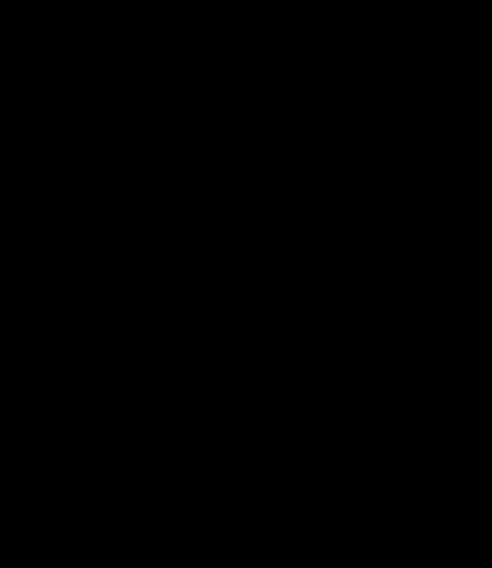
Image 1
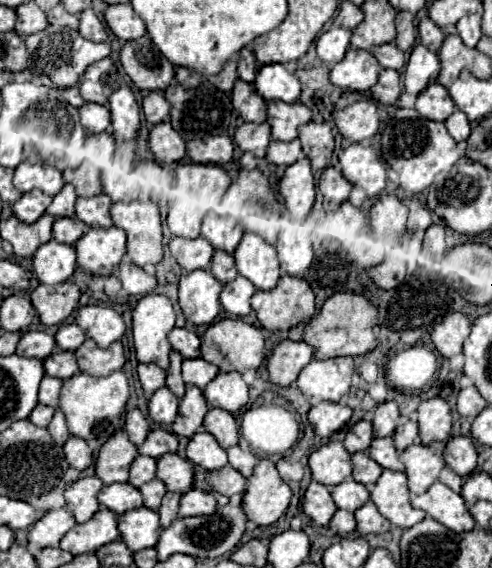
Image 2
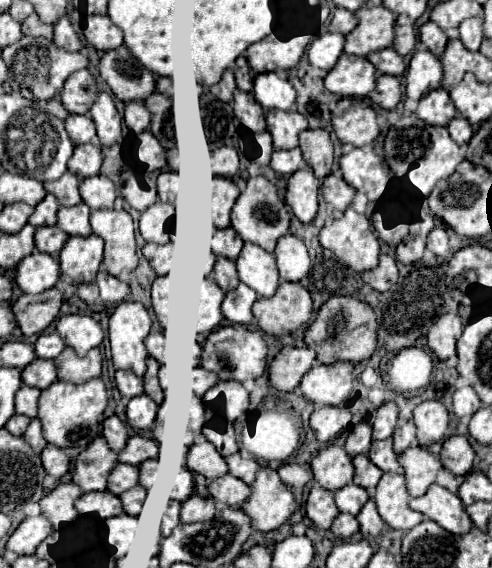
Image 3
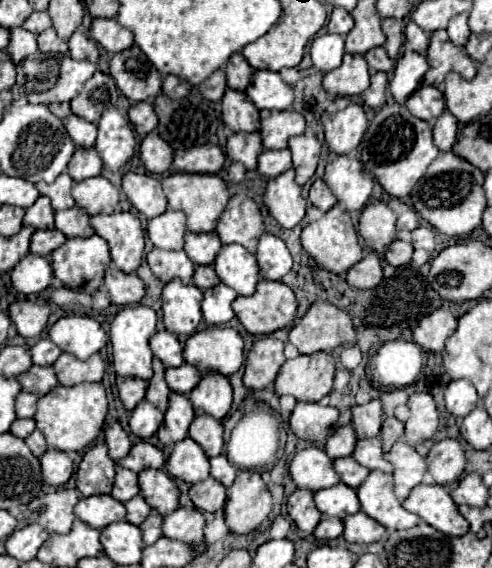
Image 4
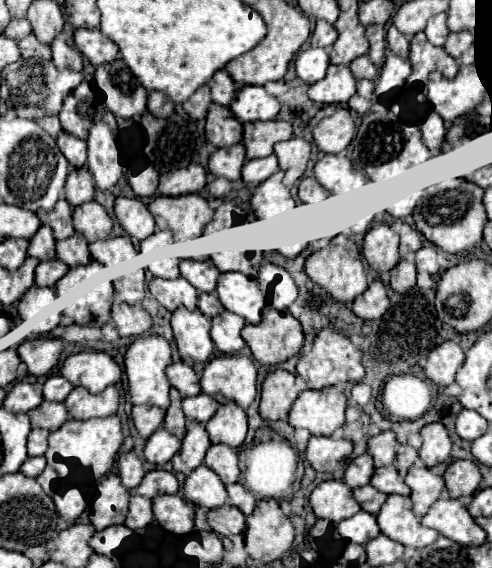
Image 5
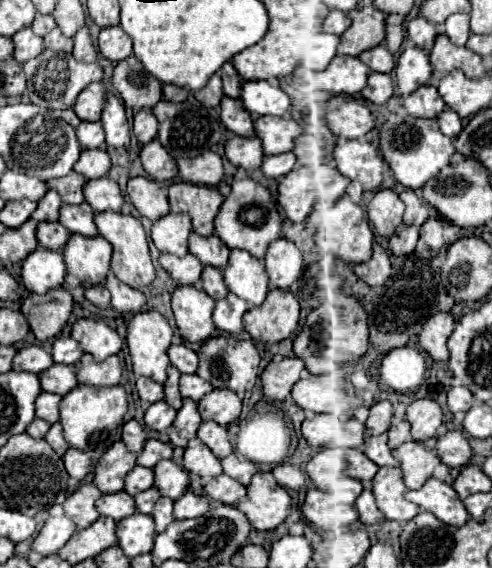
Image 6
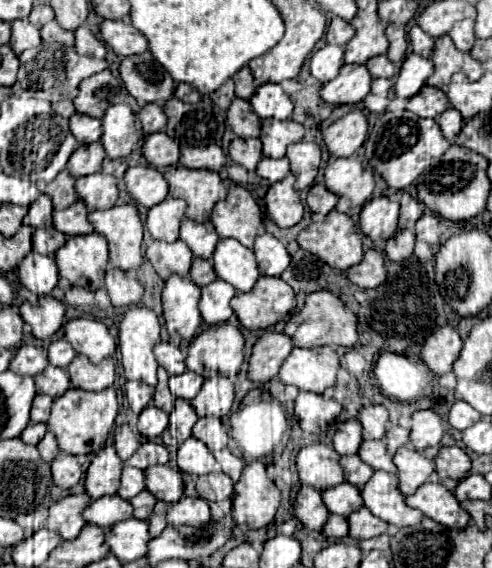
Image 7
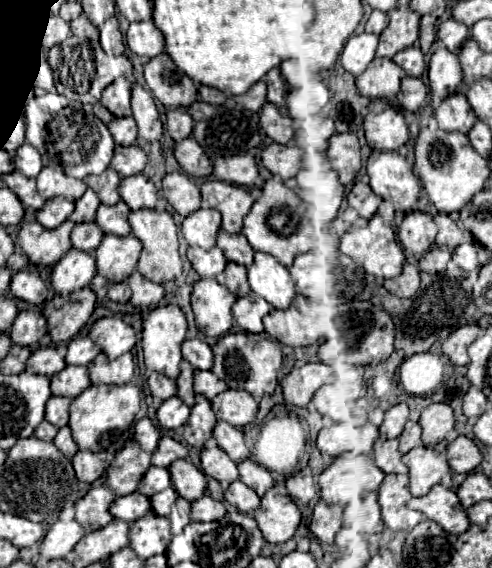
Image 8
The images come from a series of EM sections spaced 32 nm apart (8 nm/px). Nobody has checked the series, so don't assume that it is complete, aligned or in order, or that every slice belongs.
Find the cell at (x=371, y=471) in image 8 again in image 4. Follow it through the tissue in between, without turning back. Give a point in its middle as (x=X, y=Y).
(x=351, y=473)

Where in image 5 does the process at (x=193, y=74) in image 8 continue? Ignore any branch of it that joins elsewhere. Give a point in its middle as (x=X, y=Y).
(x=171, y=31)

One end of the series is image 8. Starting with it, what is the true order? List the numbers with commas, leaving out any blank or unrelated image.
8, 6, 3, 2, 7, 5, 4

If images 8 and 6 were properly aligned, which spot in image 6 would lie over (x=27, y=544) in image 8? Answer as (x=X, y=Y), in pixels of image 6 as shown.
(x=22, y=539)

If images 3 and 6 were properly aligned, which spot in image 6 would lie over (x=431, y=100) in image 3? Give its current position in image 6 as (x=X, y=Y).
(x=420, y=95)

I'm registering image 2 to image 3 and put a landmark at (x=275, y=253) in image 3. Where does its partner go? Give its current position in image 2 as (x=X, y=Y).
(x=277, y=245)

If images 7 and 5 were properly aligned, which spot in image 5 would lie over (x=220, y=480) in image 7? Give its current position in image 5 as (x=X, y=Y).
(x=233, y=514)

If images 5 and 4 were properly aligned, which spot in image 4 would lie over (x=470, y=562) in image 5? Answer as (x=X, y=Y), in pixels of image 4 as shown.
(x=452, y=551)

